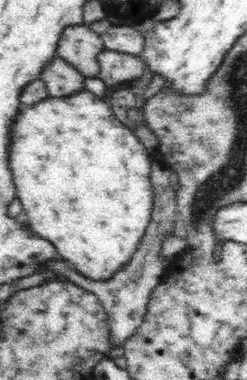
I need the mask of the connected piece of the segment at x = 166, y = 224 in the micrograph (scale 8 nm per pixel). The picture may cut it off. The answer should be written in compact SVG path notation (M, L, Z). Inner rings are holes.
M152 162L152 168L149 168L149 183L154 198L148 228L146 228L138 250L130 258L130 262L122 270L118 270L112 278L108 278L108 280L87 278L76 270L71 270L64 261L49 263L47 268L43 269L43 271L51 271L58 275L58 278L65 278L72 283L76 283L88 292L92 292L99 299L107 315L109 348L112 348L112 350L125 346L126 342L138 332L138 328L144 322L144 317L147 316L154 287L162 282L165 271L172 261L160 256L164 239L169 236L170 232L173 232L178 221L176 191L169 181L170 173L171 170L166 170L160 162Z

